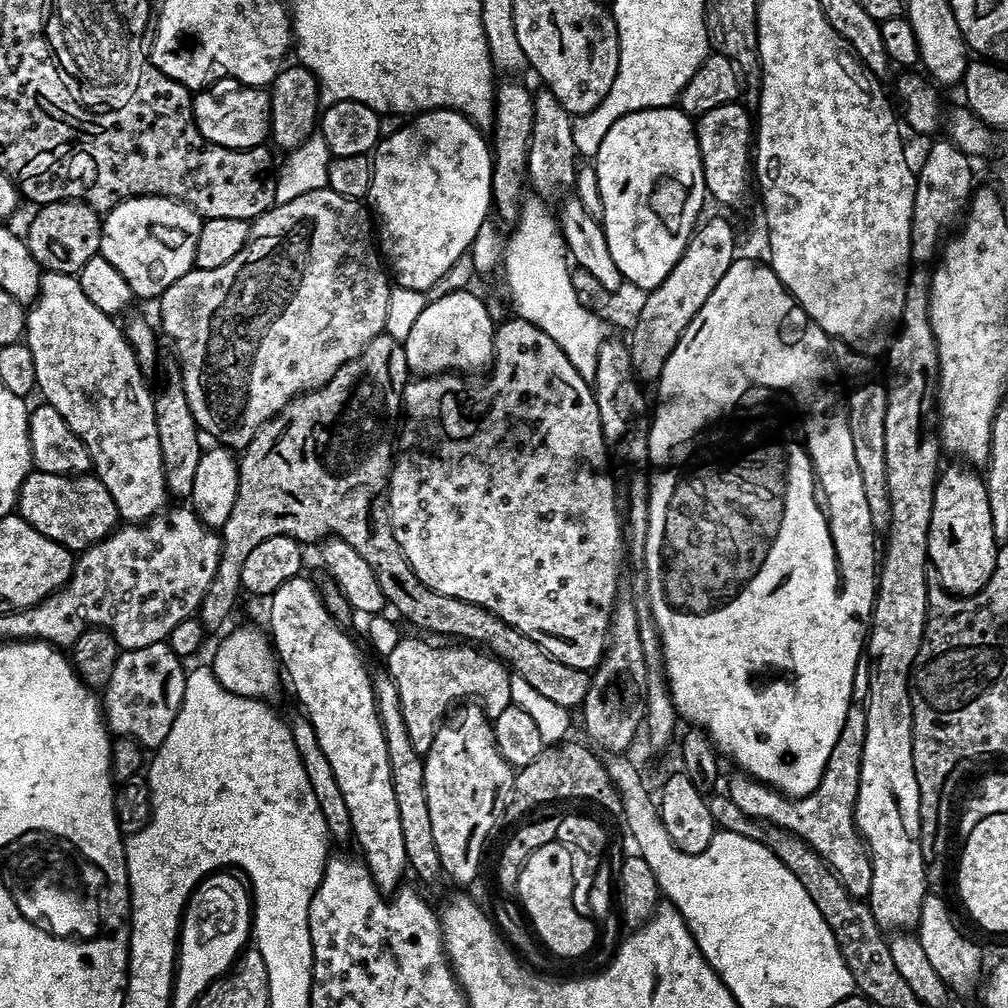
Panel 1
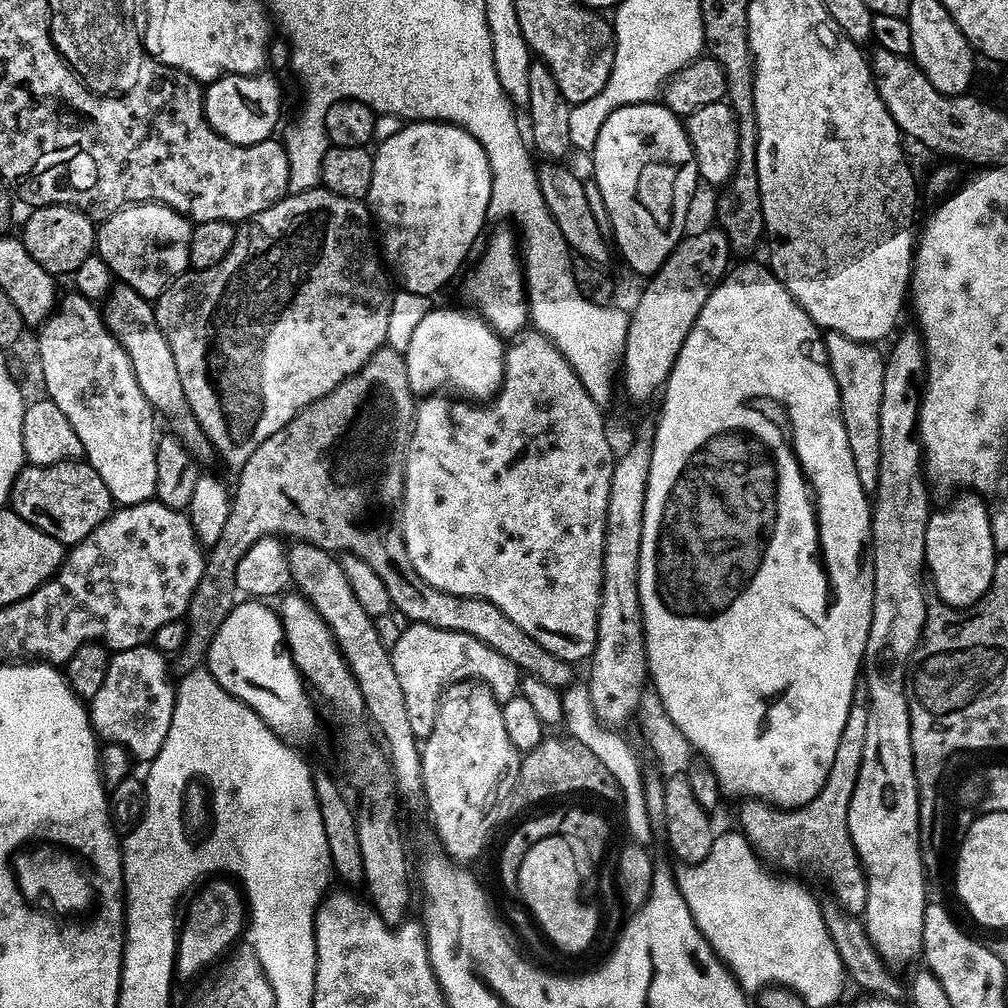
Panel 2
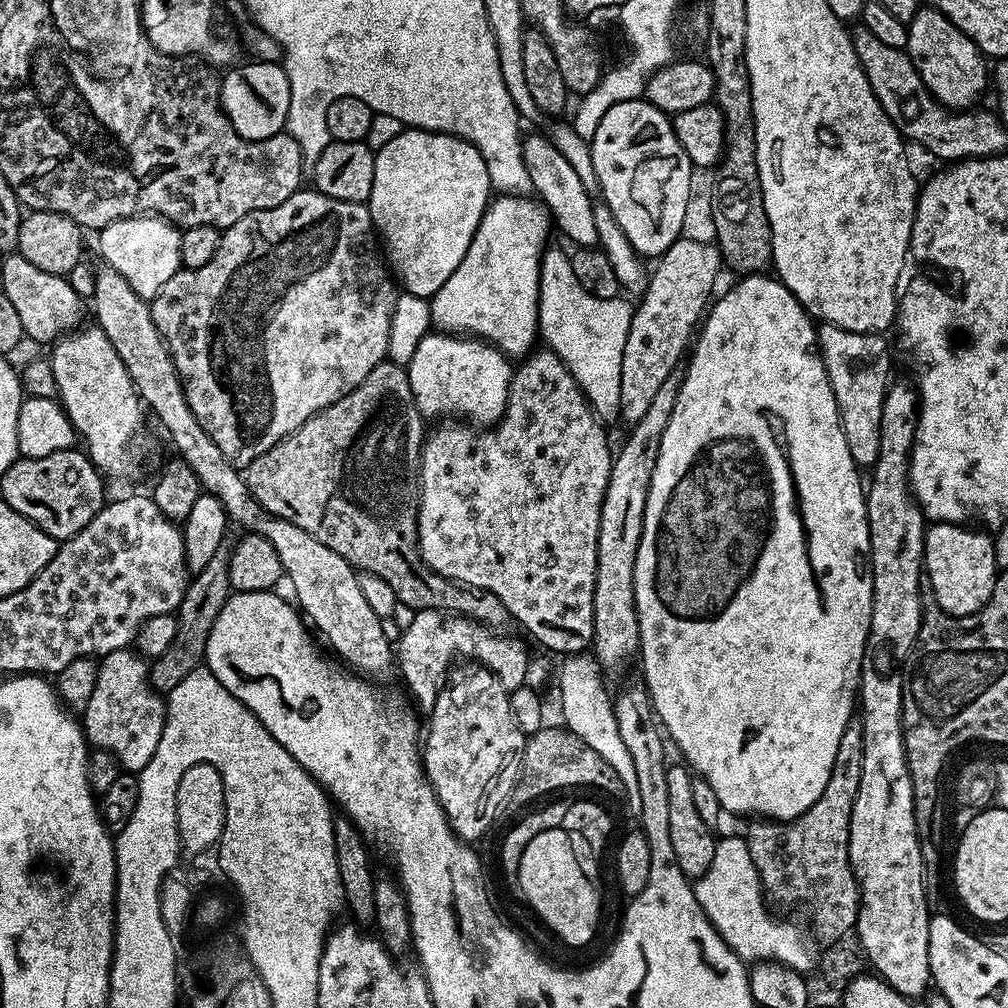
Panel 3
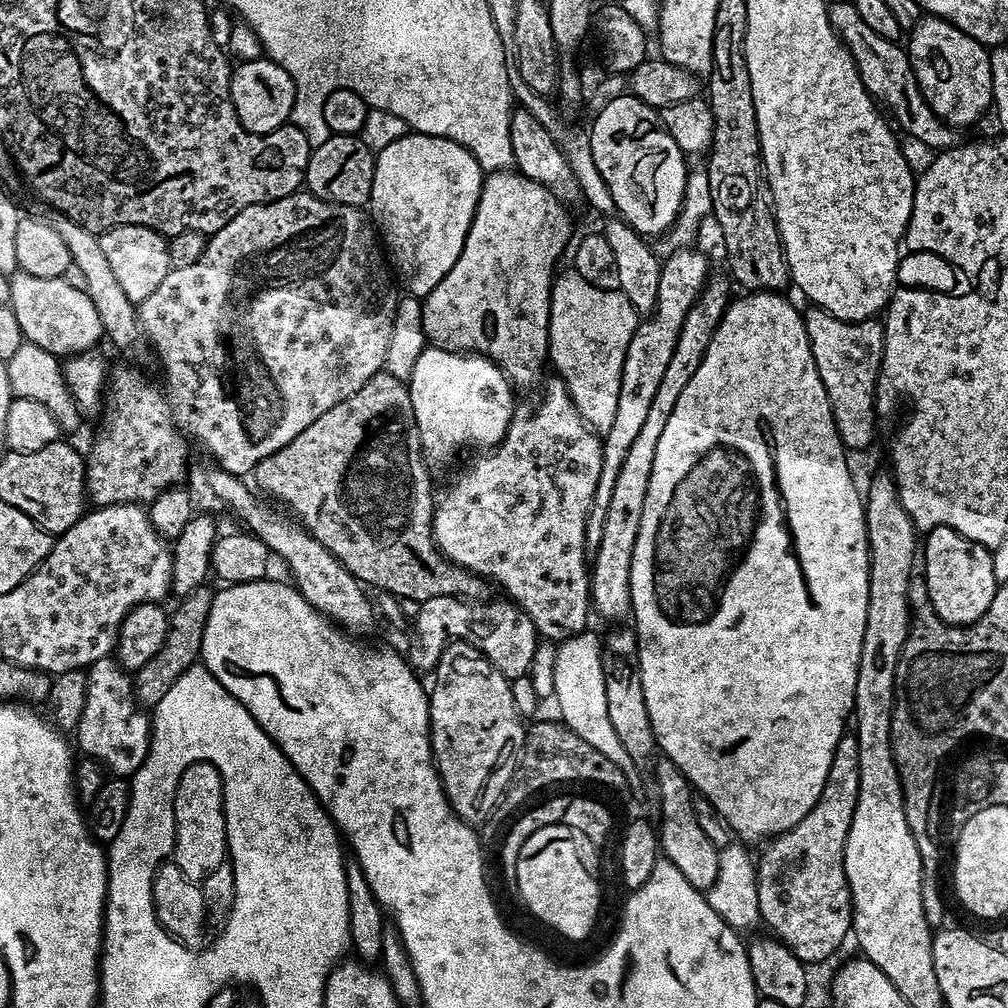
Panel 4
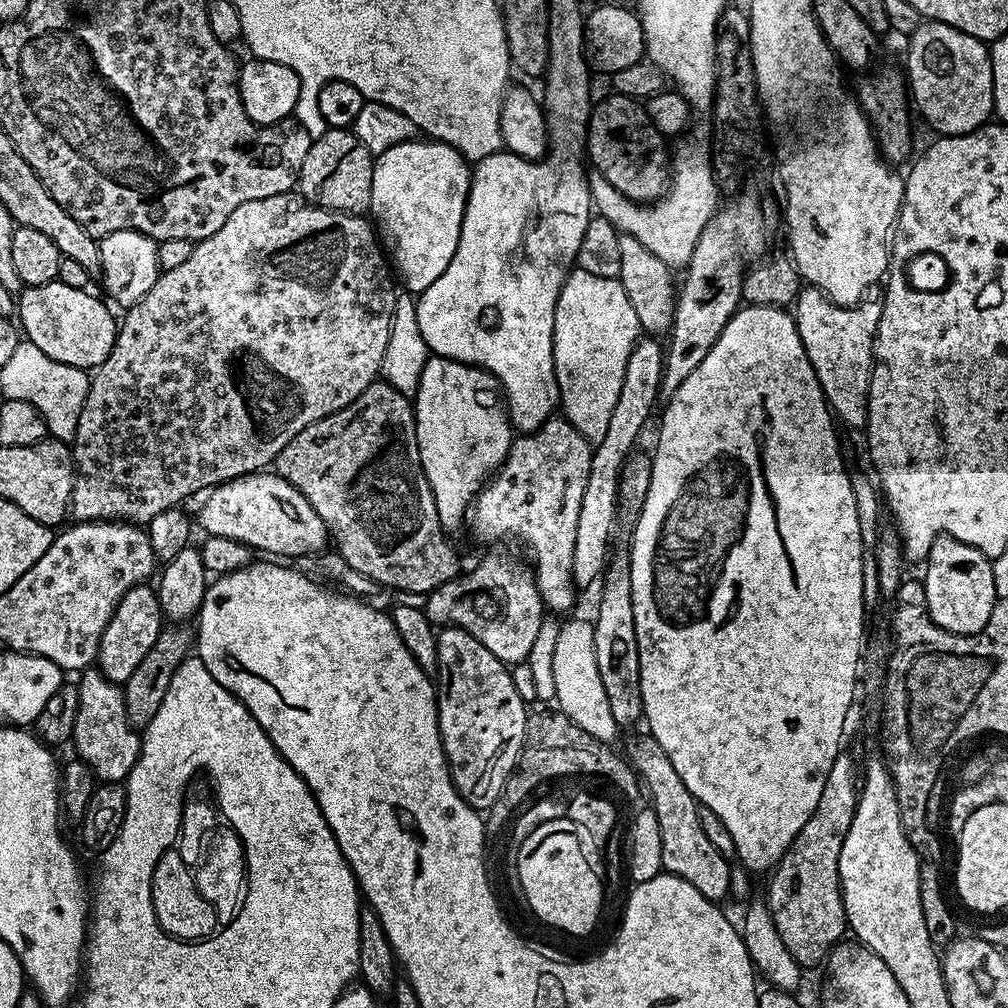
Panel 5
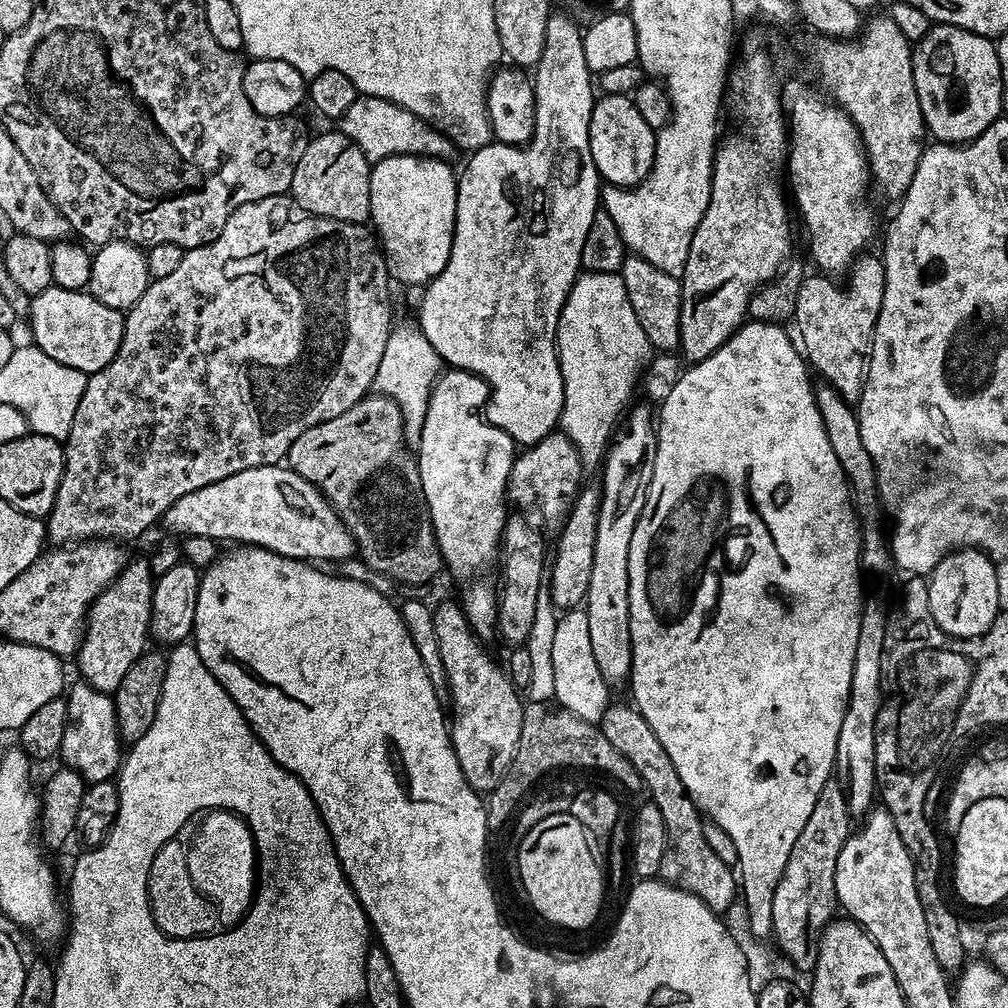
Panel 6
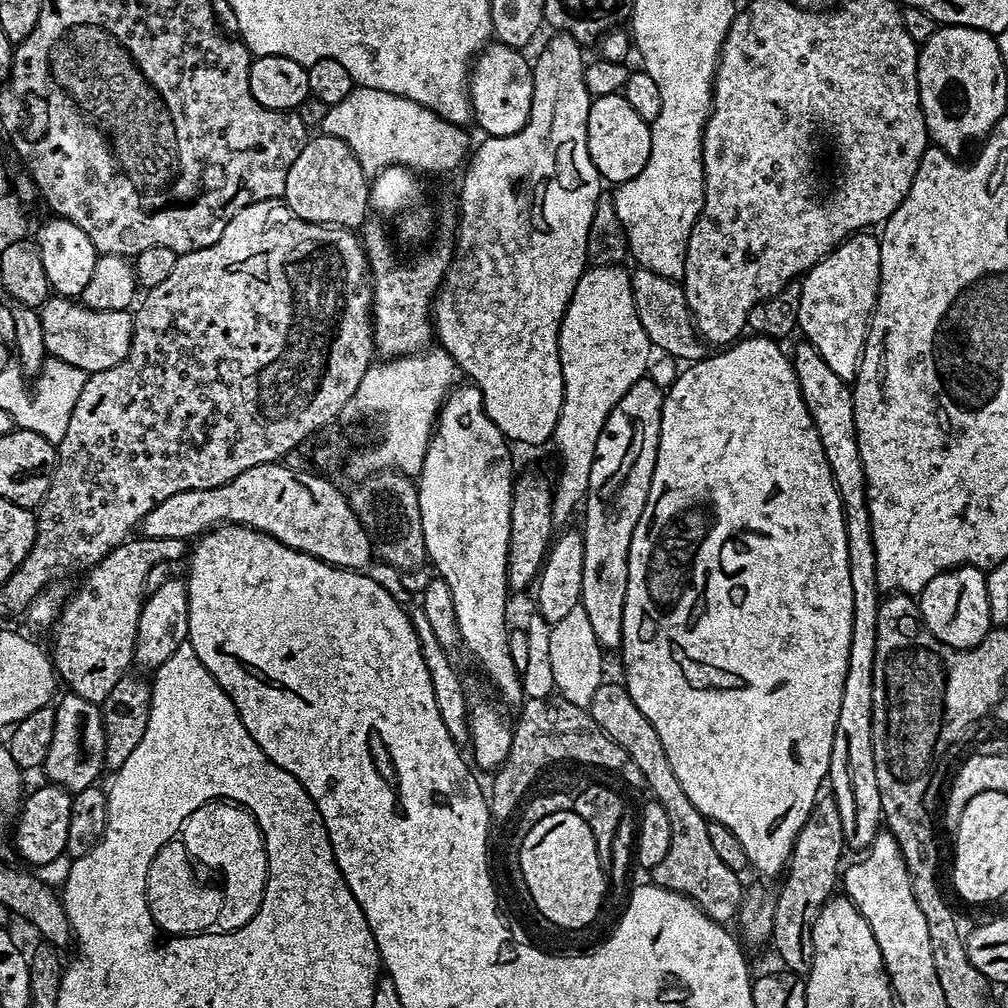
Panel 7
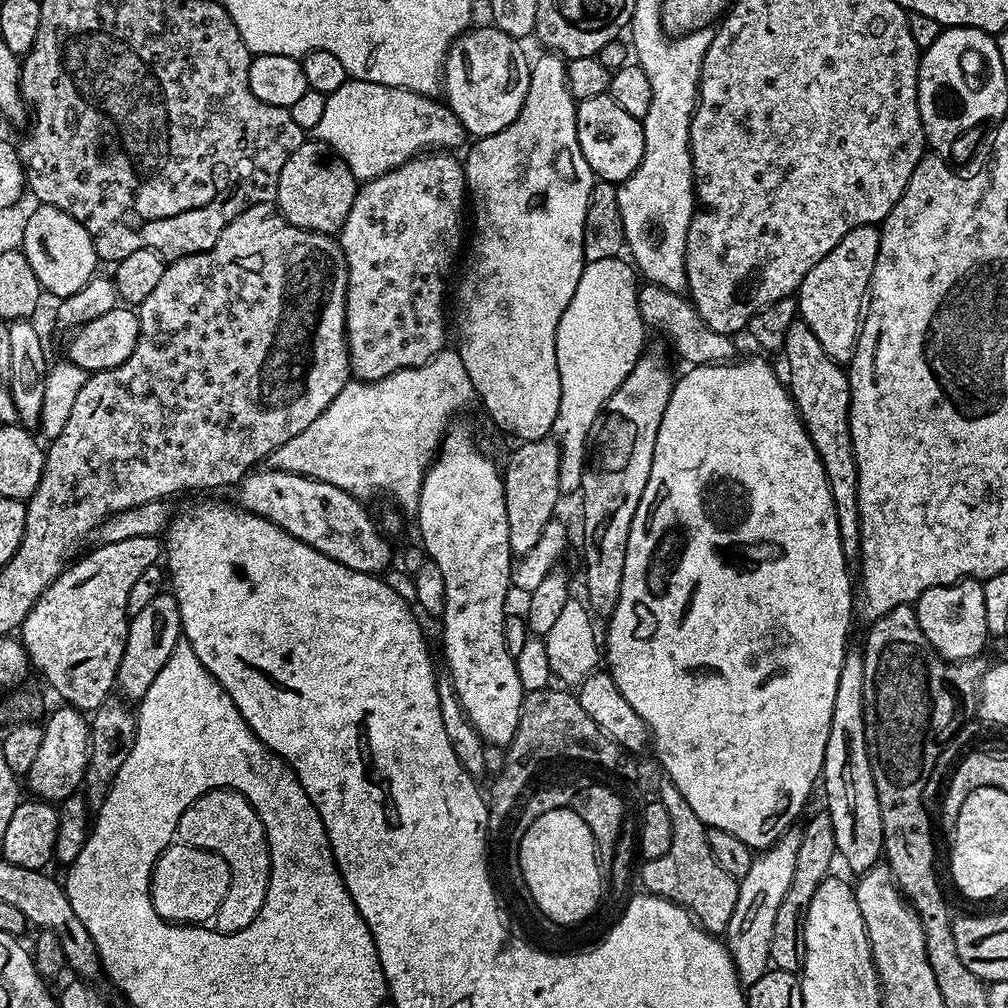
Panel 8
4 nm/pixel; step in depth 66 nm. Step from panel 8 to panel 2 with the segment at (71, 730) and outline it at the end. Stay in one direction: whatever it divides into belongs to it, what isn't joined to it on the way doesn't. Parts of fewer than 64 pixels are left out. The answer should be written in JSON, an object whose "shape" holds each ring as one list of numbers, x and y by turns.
{"shape":[[151,643,113,651,108,658,102,686,87,705,88,717,97,737,122,746,132,755,133,761,153,760,158,750,162,750,166,730,170,730,170,718,174,718,176,684,171,675,169,657]]}

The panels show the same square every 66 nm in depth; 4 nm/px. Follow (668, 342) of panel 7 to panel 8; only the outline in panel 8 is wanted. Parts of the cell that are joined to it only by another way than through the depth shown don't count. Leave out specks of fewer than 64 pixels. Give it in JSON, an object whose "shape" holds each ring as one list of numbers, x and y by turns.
{"shape":[[644,282,639,285,636,301,645,325,651,331,653,328,654,331,666,336,672,343,673,350,685,360,685,365,727,364,737,359,735,339,710,330,710,326,706,326,702,317,696,313,696,305,681,293]]}

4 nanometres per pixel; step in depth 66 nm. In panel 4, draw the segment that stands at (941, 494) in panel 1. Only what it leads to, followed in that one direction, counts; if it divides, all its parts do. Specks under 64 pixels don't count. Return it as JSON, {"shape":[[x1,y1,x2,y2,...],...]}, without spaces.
{"shape":[[931,528,922,540,922,575,930,602,948,624,973,624,994,602,997,590,992,553,953,528]]}

